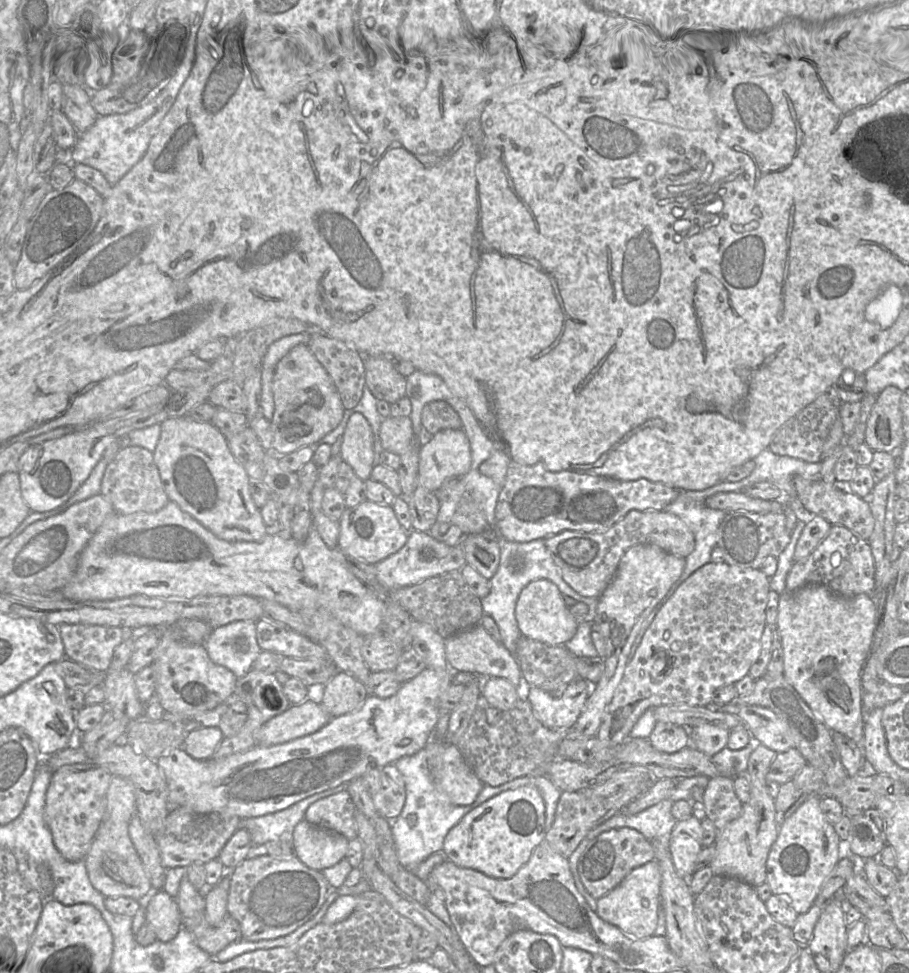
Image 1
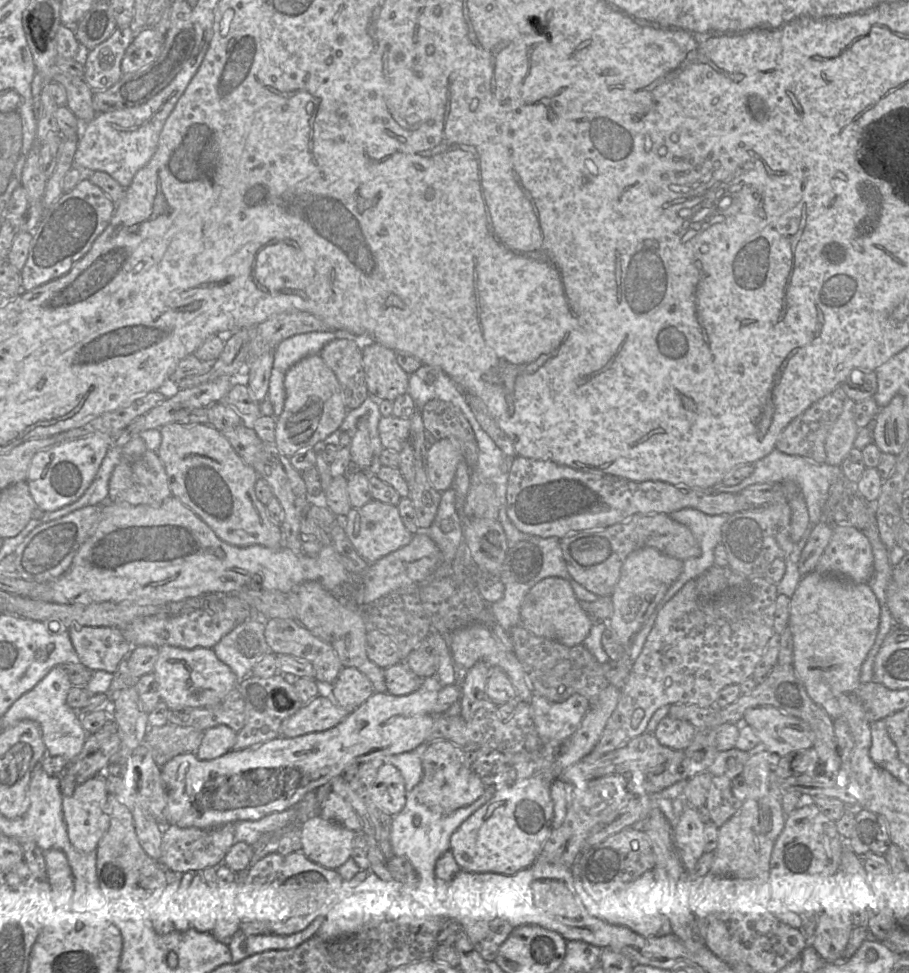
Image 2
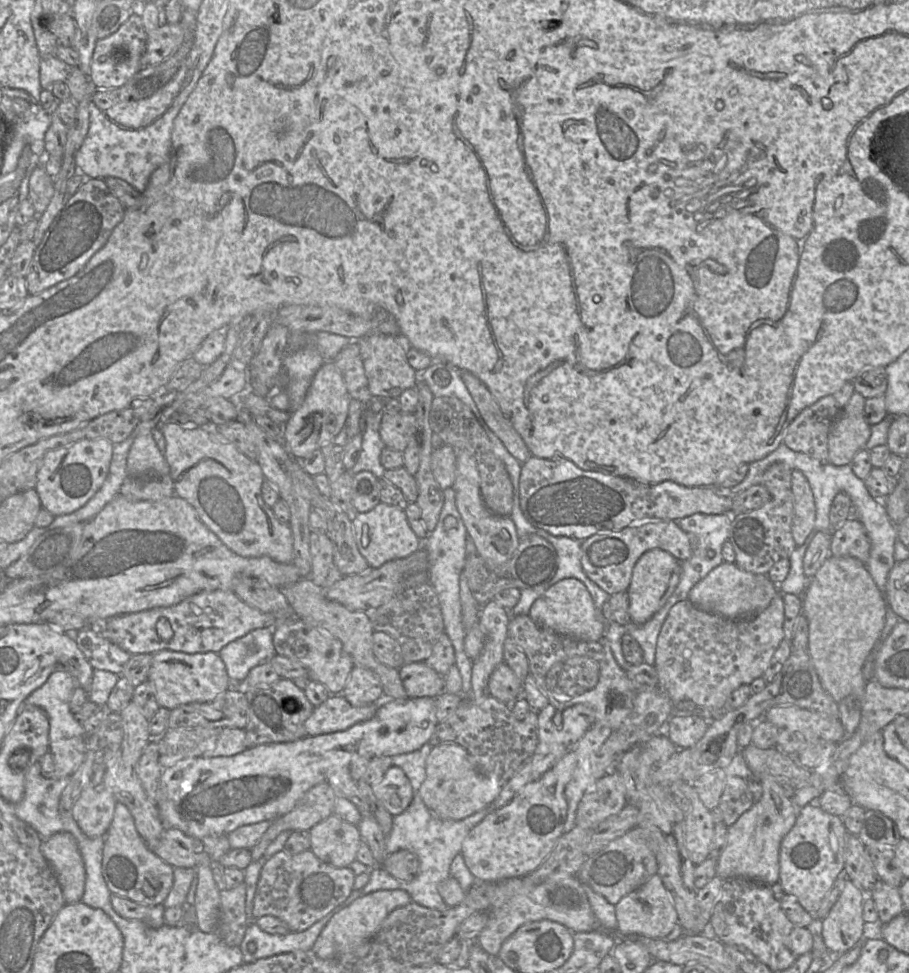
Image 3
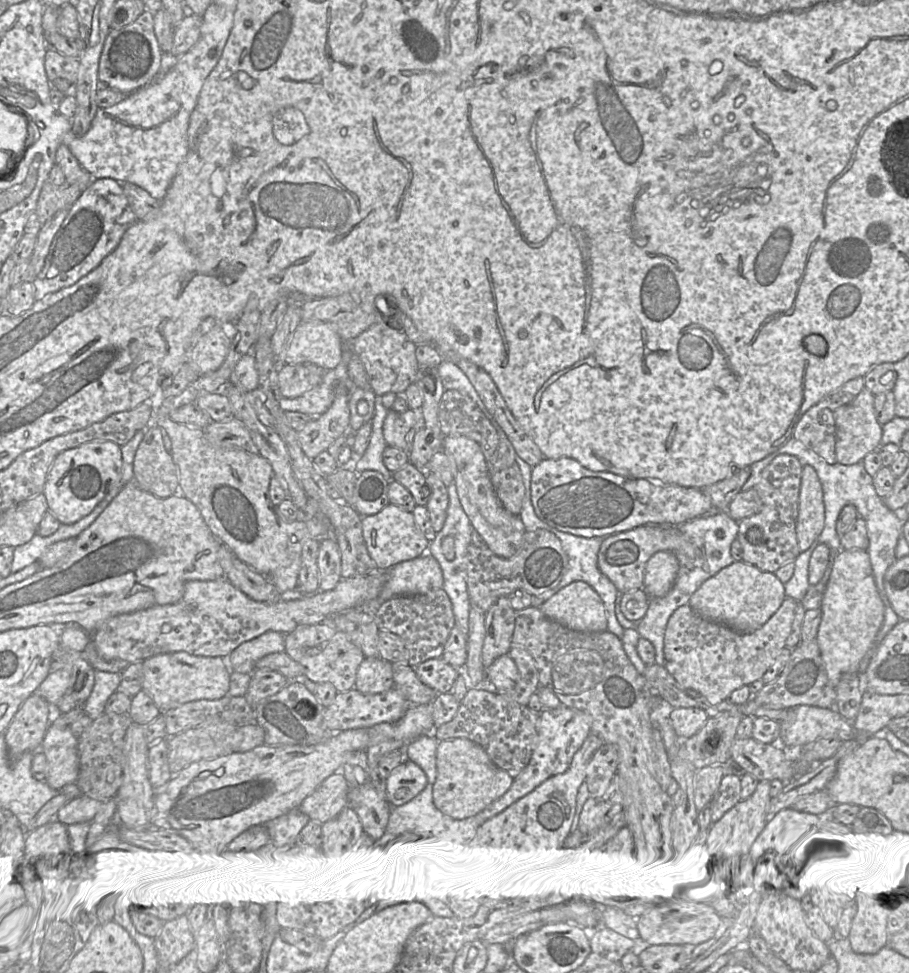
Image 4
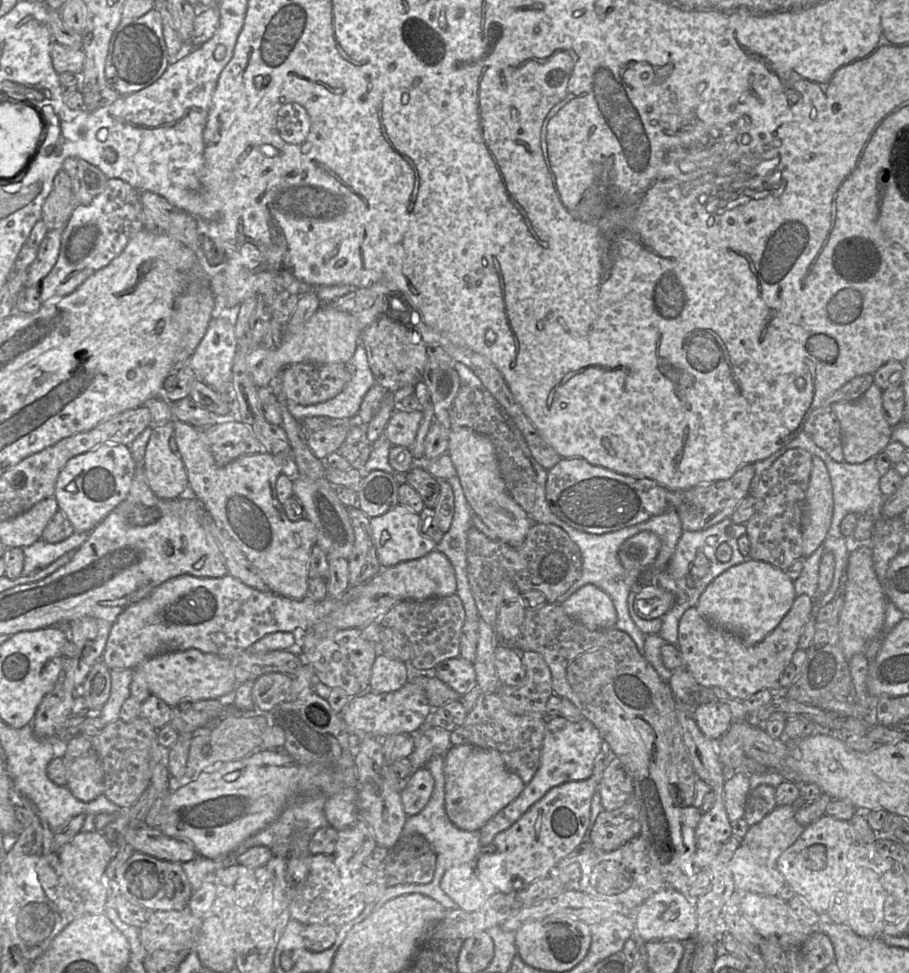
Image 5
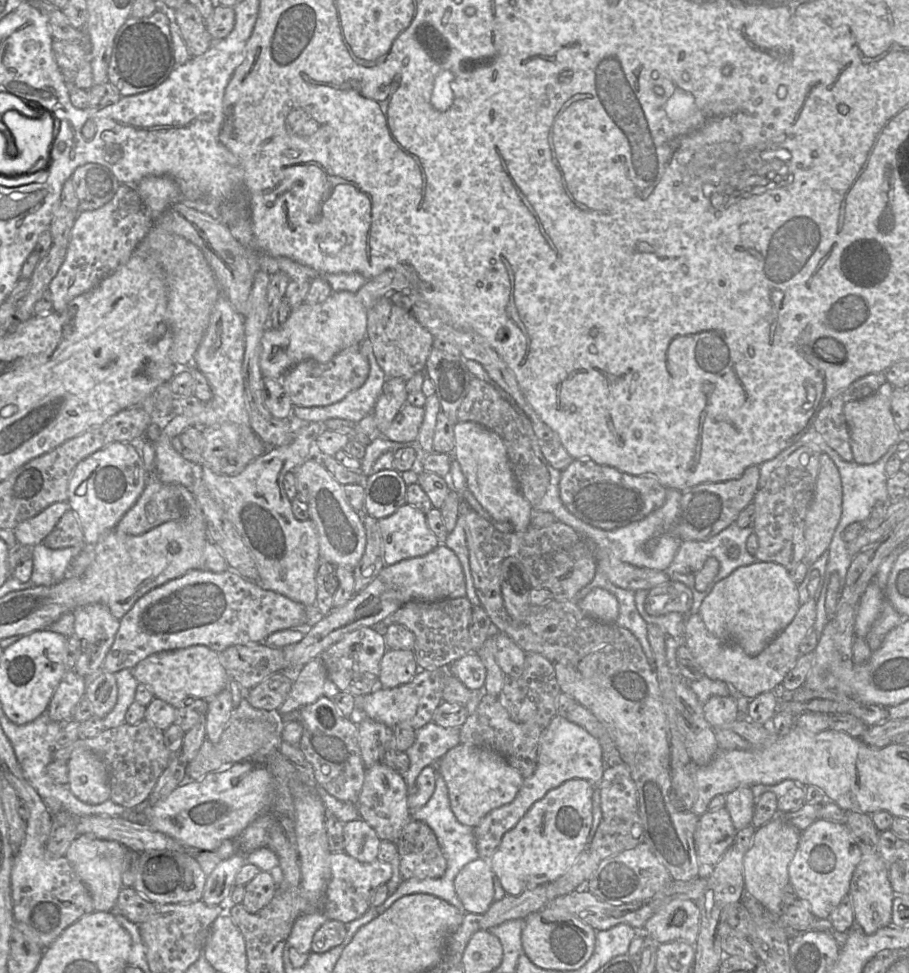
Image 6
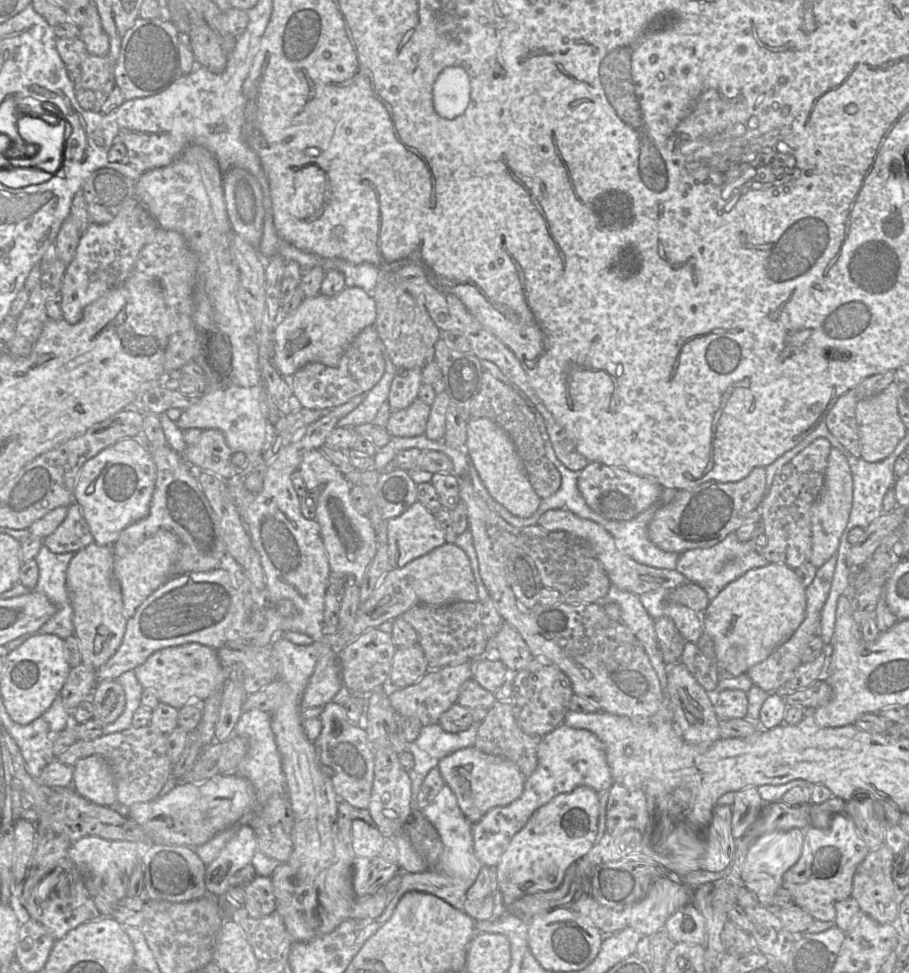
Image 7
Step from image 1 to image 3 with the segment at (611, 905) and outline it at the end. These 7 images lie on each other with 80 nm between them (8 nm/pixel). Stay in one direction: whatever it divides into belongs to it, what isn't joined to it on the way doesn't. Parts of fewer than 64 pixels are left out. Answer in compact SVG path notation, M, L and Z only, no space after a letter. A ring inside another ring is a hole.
M656 873L638 889L624 896L616 905L617 932L625 937L666 939L678 926L678 915L672 899Z

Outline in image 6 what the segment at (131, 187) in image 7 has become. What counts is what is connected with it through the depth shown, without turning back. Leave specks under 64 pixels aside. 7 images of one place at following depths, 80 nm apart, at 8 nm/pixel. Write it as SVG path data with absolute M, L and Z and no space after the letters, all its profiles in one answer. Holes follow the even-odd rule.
M96 163L77 167L70 180L79 200L80 212L104 206L122 184L108 168Z

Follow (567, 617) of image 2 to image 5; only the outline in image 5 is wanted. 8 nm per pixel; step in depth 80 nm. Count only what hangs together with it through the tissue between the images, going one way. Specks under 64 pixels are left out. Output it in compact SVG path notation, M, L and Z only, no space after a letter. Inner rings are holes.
M586 584L561 602L564 611L592 630L614 627L617 612L611 598L593 584Z

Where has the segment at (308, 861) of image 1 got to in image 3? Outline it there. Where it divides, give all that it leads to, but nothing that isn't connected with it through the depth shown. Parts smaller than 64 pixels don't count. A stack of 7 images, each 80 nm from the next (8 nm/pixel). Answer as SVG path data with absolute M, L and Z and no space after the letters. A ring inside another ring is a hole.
M332 814L310 830L310 849L321 861L335 867L348 867L356 860L360 846L358 826Z

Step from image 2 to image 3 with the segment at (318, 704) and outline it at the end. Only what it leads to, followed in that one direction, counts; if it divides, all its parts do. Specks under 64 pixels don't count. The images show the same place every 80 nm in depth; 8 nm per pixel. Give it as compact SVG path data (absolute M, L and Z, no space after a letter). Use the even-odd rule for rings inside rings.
M341 694L330 697L315 707L304 726L308 736L344 731L374 717L380 702L361 707L352 706Z

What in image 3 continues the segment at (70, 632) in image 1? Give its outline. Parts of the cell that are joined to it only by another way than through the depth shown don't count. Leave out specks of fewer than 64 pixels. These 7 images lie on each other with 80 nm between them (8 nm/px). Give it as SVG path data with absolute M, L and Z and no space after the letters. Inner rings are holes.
M96 627L82 629L69 636L76 641L78 648L94 670L105 670L120 676L131 657Z

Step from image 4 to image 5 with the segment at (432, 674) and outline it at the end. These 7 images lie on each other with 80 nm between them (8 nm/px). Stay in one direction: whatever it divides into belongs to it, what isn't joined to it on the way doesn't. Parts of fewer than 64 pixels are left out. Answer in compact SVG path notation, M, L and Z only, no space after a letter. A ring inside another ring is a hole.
M461 657L445 660L434 669L434 676L446 683L461 696L476 686L476 672L473 662Z

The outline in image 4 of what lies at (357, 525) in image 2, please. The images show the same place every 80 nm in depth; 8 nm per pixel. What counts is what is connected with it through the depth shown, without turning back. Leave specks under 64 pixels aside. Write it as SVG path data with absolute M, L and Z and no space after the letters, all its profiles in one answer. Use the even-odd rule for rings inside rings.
M391 503L377 514L362 517L362 531L368 553L382 571L425 554L430 544L417 528L412 512Z

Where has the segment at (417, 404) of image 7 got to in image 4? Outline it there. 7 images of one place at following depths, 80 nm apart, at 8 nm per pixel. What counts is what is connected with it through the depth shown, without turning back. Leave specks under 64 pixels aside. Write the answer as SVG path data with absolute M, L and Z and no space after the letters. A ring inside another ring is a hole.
M409 409L402 413L390 410L383 423L383 435L387 445L405 451L408 445L407 434L418 422L423 423L421 409Z

